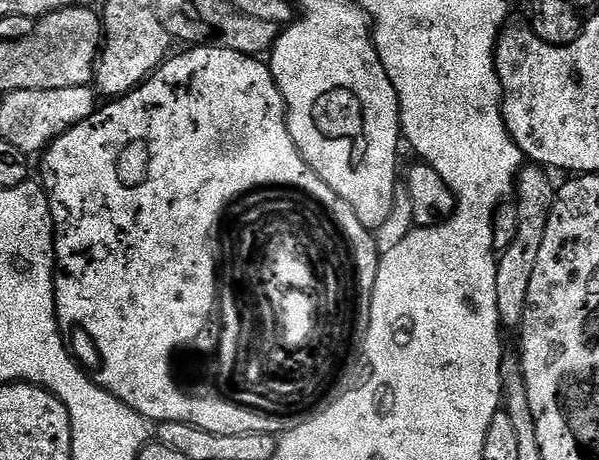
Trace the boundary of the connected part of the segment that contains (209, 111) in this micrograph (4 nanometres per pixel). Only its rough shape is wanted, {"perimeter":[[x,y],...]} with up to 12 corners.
{"perimeter":[[170,56],[44,150],[62,326],[150,423],[291,431],[189,401],[157,347],[206,332],[220,204],[313,189],[264,60]]}

